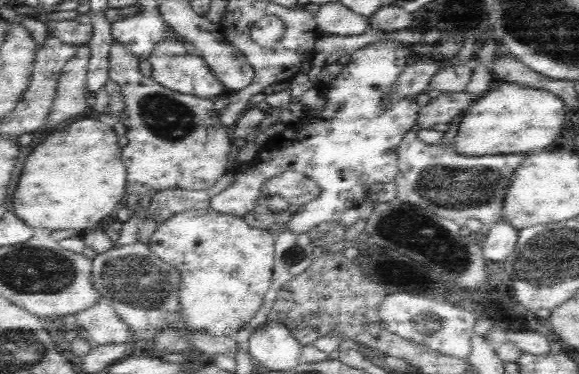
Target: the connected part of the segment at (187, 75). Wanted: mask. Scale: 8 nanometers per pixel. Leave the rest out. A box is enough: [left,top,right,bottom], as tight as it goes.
[148,40,228,100]

